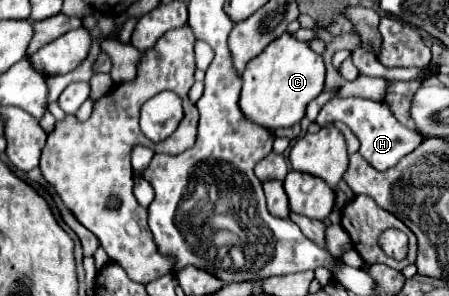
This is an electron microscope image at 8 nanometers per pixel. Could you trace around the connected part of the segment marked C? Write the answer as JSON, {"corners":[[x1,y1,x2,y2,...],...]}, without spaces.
{"corners":[[282,34,270,42,242,72,240,110,262,128,290,128,306,116,306,104,314,100,324,88,324,62,322,56,312,52,306,42,294,40,290,34]]}

